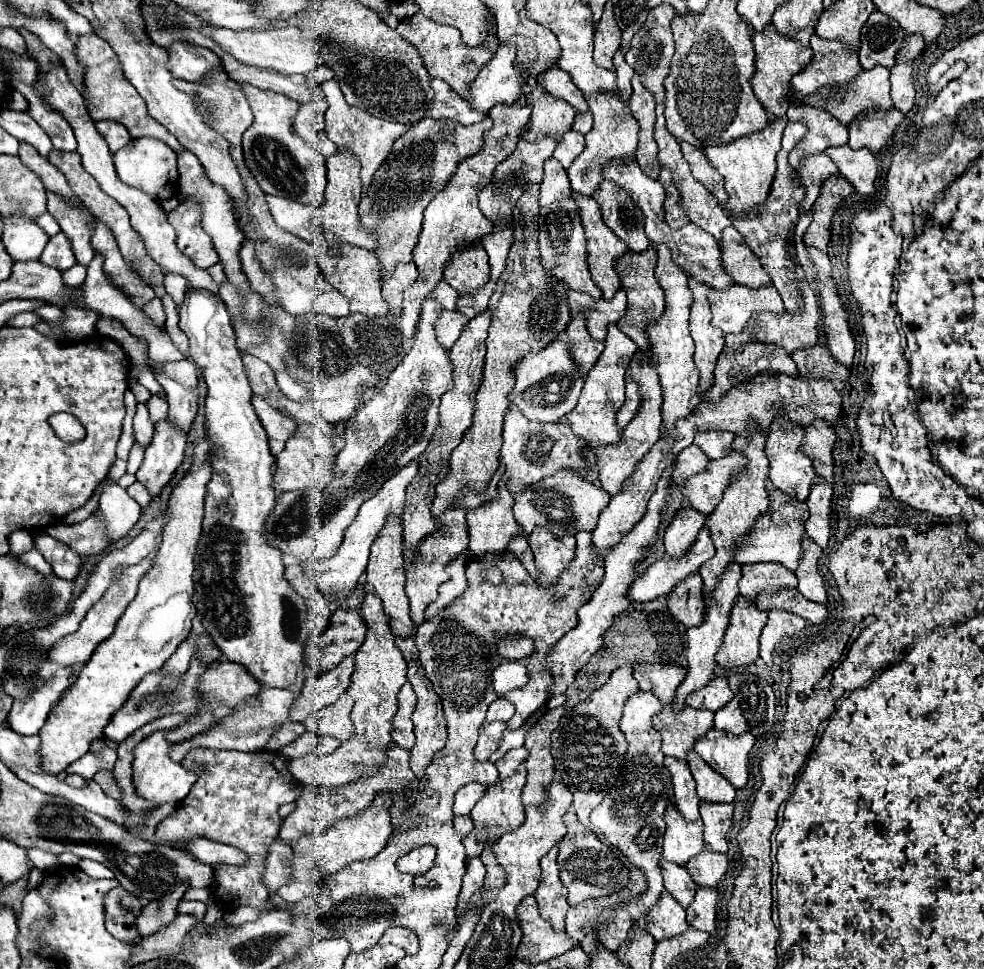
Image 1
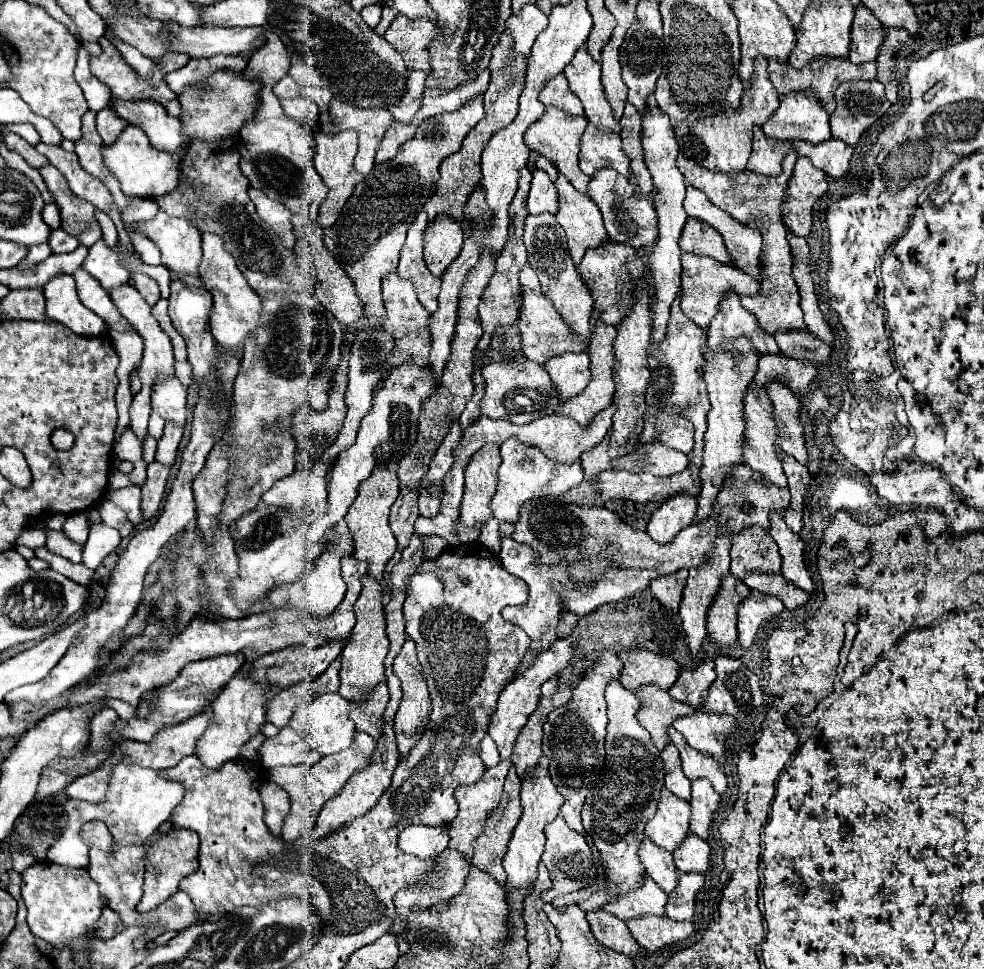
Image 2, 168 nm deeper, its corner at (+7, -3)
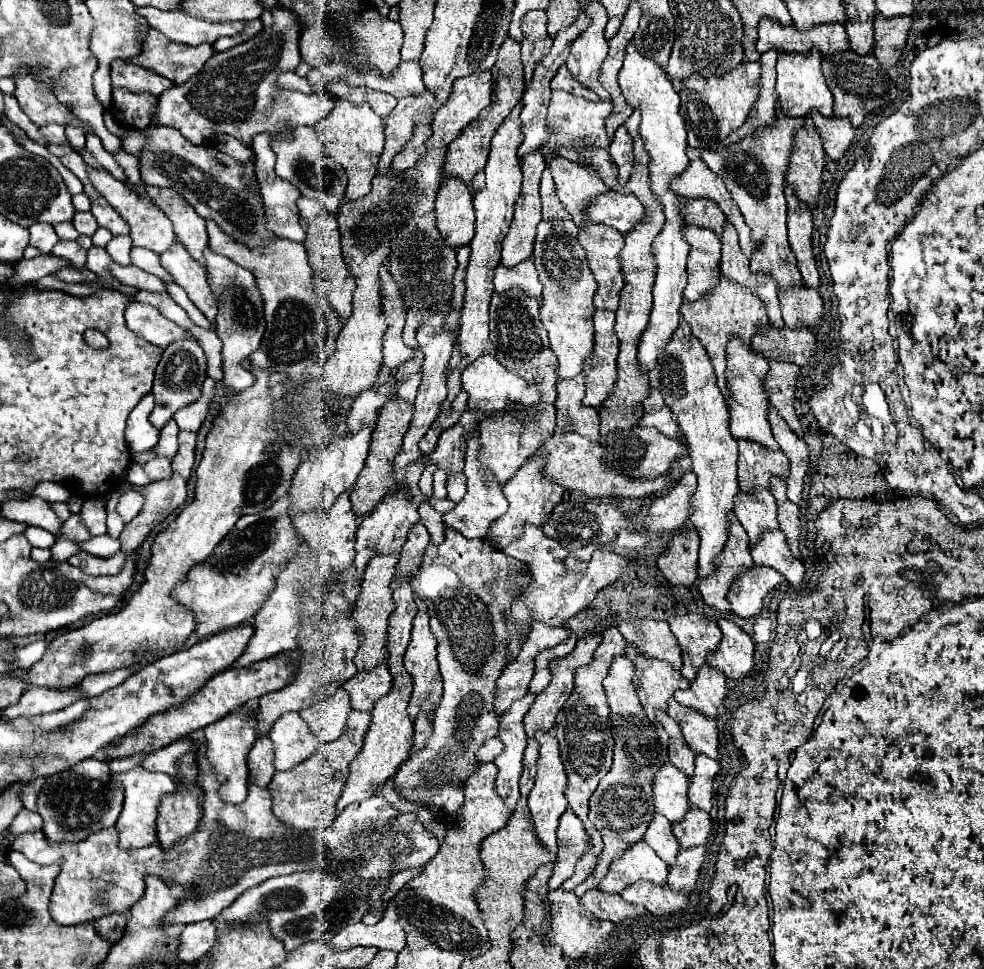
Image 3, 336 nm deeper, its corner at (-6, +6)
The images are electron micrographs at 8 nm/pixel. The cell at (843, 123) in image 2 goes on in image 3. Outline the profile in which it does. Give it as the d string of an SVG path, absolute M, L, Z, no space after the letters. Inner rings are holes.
M838 51L822 55L822 75L834 95L834 115L848 117L854 127L860 127L866 113L888 105L896 97L896 87L874 55L858 55L854 51Z

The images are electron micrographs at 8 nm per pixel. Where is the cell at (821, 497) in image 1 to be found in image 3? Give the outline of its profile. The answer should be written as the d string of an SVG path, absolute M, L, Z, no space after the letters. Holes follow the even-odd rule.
M770 407L768 413L768 423L772 427L774 439L780 443L780 449L786 453L790 459L790 473L786 477L786 487L788 487L788 499L792 503L800 503L800 493L804 485L804 475L808 467L808 447L806 443L788 427L788 423Z

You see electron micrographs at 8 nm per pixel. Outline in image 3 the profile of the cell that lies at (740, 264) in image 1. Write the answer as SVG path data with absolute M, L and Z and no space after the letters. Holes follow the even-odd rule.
M684 199L682 219L690 225L706 227L706 229L714 231L718 237L722 235L722 229L726 223L726 215L710 199Z

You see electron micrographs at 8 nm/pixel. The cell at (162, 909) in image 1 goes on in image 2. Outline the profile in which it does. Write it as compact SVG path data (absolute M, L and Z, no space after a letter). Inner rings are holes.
M175 830L175 832L161 836L149 844L147 864L145 864L147 872L145 872L145 884L143 884L143 898L137 904L139 914L151 912L159 904L169 900L179 890L181 880L197 870L197 866L199 866L197 864L197 846L199 846L199 838L191 830Z

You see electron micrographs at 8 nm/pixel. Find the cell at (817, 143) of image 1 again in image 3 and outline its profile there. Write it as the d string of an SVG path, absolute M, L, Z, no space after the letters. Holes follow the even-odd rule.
M812 47L806 55L786 53L786 51L778 55L776 91L782 103L782 111L788 113L790 117L804 117L812 109L818 109L824 117L832 117L832 95L830 95L830 89L826 87L826 81L822 79L820 61L822 61L822 55L818 53L816 47Z

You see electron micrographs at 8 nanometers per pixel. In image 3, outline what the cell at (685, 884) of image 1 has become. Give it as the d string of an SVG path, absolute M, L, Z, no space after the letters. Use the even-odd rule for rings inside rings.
M654 813L646 833L644 833L644 841L656 851L656 855L666 861L668 865L674 863L676 855L678 855L678 841L674 839L672 835L672 829L670 829L670 821L666 817L662 817L660 813Z

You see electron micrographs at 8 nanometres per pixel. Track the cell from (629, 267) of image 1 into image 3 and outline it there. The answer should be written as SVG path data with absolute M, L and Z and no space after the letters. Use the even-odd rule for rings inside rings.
M588 221L578 231L578 243L584 247L590 271L592 271L596 283L598 283L598 289L596 289L596 295L594 295L594 307L596 309L616 311L618 309L620 291L624 287L624 279L622 279L622 273L620 273L620 267L618 267L618 253L624 247L624 235L618 233L614 227L596 225L596 223Z

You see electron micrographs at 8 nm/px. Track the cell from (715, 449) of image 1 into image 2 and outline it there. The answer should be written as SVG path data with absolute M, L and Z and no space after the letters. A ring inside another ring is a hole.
M661 416L661 444L683 454L693 452L693 424L681 416Z

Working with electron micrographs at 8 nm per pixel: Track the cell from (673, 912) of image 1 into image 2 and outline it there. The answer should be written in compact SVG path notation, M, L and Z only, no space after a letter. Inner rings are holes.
M647 876L645 884L639 890L605 904L603 910L627 922L631 918L643 918L643 916L665 916L665 904L667 894Z

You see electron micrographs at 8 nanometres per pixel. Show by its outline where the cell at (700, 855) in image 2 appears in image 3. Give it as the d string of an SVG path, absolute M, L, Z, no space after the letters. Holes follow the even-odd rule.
M690 807L688 813L682 819L674 821L672 825L672 833L676 835L682 847L704 845L710 837L710 829L712 829L710 815L698 807Z

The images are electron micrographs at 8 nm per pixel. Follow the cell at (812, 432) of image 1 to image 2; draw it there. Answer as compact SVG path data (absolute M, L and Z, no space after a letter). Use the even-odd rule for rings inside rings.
M779 382L767 384L767 394L773 400L781 450L807 466L809 456L805 444L805 428L801 424L801 400Z

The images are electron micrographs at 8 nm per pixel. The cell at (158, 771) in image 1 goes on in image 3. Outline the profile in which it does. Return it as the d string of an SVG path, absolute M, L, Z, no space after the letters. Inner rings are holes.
M134 767L132 771L126 771L124 775L114 775L116 781L122 781L124 785L124 809L116 821L116 831L120 835L118 847L128 851L128 849L140 849L148 847L158 841L158 831L156 831L156 815L158 815L158 805L162 795L174 791L176 783L170 775L164 773L152 773L146 771L144 767Z

